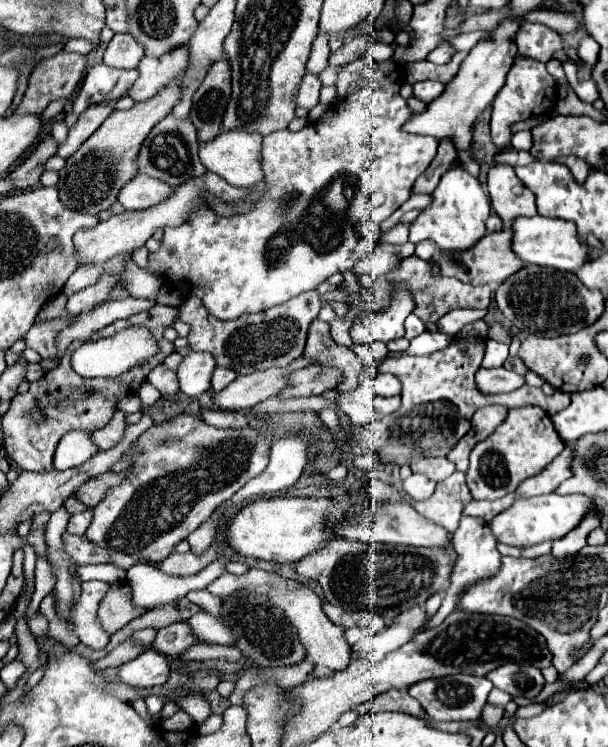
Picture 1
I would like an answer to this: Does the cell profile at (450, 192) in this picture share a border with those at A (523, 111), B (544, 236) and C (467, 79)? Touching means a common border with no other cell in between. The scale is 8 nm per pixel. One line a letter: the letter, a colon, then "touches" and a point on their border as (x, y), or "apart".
A: apart
B: apart
C: touches (469, 172)

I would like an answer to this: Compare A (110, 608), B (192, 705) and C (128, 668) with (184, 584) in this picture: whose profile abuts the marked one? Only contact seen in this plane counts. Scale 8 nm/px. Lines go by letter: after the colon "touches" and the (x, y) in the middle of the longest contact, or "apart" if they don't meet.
A: touches (130, 597)
B: apart
C: apart

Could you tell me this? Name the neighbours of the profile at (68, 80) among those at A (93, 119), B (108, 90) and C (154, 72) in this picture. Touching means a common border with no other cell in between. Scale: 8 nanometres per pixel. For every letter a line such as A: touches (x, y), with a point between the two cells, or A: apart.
A: apart
B: touches (82, 80)
C: apart

